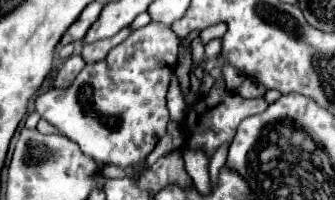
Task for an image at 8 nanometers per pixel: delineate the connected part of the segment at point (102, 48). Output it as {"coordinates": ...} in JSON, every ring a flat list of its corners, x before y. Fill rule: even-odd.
{"coordinates":[[122,28,114,38,106,38,106,40,100,40,100,42,94,42,94,44,88,44,82,48,82,58,86,64,94,64,94,62,100,62,108,56,108,52,118,46,120,42,124,42,126,38,130,36,130,30,128,28]]}

